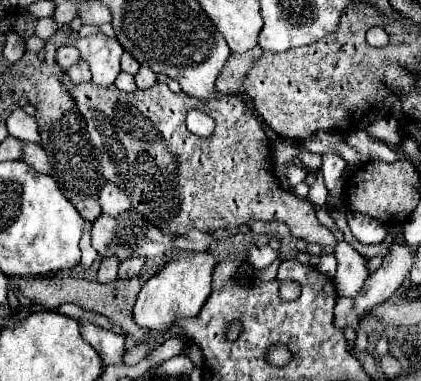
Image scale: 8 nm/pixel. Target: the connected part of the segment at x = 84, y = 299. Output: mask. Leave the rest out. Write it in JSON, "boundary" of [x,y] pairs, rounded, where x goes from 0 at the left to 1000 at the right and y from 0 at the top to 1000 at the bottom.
{"boundary":[[[50,727],[40,732],[40,759],[69,780],[74,790],[102,801],[107,811],[135,811],[150,795],[178,795],[202,816],[221,816],[235,827],[259,832],[268,848],[278,848],[283,858],[292,858],[292,869],[311,885],[321,885],[330,900],[349,890],[354,869],[335,864],[321,853],[316,832],[311,832],[311,811],[321,801],[325,769],[335,759],[335,732],[306,732],[306,738],[273,738],[273,743],[230,743],[230,738],[207,738],[207,732],[183,732],[183,727]]]}

